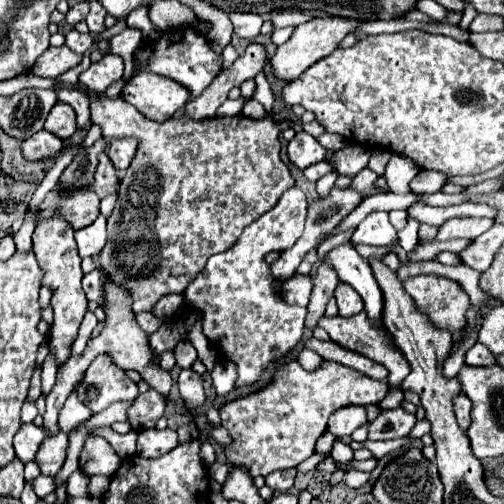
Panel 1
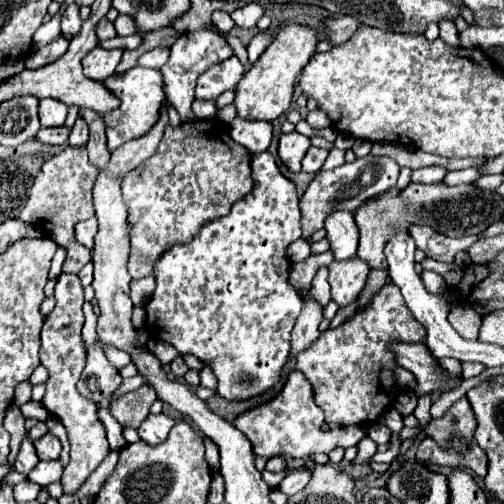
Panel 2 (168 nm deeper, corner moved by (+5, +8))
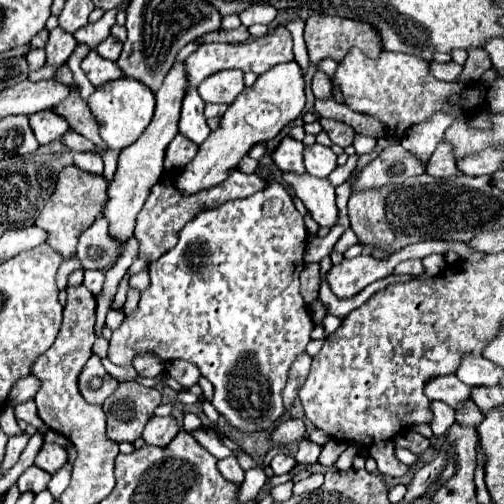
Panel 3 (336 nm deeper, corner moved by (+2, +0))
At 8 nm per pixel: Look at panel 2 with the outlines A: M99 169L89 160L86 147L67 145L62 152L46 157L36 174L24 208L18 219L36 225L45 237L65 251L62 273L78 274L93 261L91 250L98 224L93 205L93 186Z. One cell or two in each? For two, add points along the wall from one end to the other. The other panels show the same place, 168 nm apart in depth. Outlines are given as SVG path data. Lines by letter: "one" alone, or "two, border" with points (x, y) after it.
A: two, border (94, 217), (88, 217), (74, 226), (75, 239), (90, 251)

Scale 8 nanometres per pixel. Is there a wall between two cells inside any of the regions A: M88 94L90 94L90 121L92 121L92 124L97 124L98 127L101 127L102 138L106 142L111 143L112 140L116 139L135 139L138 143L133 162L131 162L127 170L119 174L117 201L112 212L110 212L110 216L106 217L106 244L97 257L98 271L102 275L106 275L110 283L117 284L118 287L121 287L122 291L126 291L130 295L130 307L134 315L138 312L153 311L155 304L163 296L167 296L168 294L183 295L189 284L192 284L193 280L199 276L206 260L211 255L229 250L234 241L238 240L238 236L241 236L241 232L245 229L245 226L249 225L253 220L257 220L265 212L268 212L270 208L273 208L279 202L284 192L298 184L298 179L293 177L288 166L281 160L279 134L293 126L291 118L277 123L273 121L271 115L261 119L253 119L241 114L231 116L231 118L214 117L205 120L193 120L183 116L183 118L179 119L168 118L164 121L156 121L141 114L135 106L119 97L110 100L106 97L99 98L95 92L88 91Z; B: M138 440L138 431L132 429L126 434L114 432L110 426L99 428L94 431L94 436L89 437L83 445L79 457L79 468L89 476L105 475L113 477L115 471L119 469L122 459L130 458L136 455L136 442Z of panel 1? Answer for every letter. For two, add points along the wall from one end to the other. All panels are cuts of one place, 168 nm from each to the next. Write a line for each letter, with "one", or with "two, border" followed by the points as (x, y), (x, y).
A: one
B: two, border (94, 436), (103, 437), (122, 458)

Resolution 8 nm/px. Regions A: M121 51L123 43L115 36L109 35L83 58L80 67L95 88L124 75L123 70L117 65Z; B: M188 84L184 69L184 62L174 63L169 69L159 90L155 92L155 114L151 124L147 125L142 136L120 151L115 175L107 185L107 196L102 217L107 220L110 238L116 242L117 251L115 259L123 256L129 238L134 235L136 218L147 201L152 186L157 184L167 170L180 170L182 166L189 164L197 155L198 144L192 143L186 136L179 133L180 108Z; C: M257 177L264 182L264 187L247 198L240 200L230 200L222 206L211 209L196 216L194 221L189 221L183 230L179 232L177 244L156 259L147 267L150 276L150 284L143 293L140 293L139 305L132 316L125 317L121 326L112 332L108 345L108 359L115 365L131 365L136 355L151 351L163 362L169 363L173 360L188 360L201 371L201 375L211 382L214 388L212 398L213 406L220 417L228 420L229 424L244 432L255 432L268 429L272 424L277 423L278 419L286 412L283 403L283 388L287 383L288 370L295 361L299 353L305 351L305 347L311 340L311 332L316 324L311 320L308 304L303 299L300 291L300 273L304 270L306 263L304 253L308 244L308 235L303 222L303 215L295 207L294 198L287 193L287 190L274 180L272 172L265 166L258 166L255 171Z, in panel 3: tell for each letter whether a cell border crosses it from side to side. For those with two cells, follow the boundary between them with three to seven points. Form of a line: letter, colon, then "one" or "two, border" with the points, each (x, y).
A: two, border (96, 49), (99, 54), (116, 61)
B: two, border (178, 132), (166, 147), (163, 161), (164, 170)
C: one

